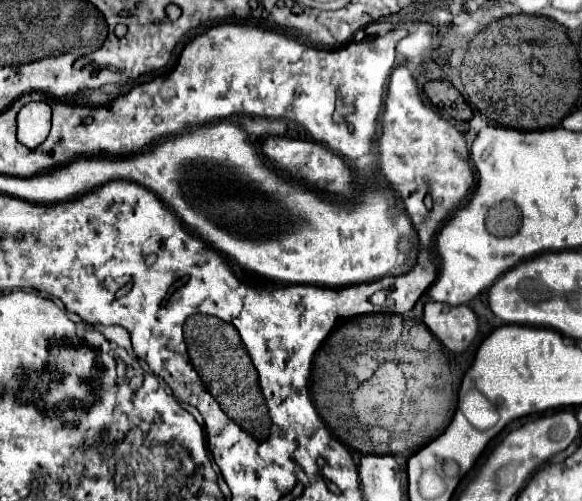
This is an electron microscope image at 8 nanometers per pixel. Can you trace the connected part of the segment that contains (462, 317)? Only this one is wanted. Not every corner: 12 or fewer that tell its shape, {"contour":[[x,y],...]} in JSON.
{"contour":[[426,302],[424,324],[450,350],[464,352],[478,332],[468,306],[444,312]]}

